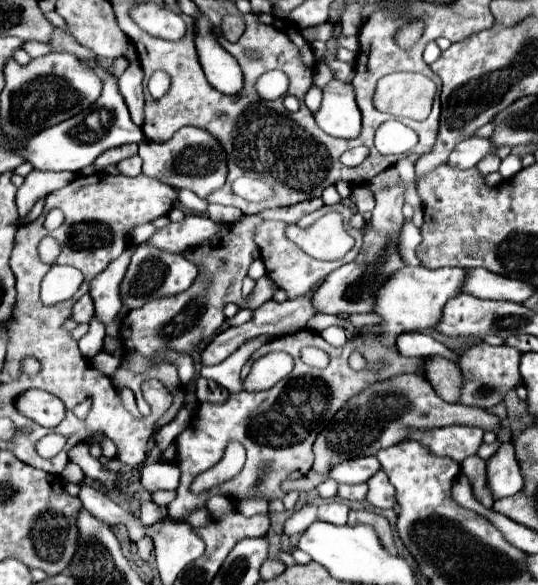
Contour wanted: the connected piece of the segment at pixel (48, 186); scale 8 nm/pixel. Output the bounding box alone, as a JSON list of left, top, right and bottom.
[17,171,75,225]

